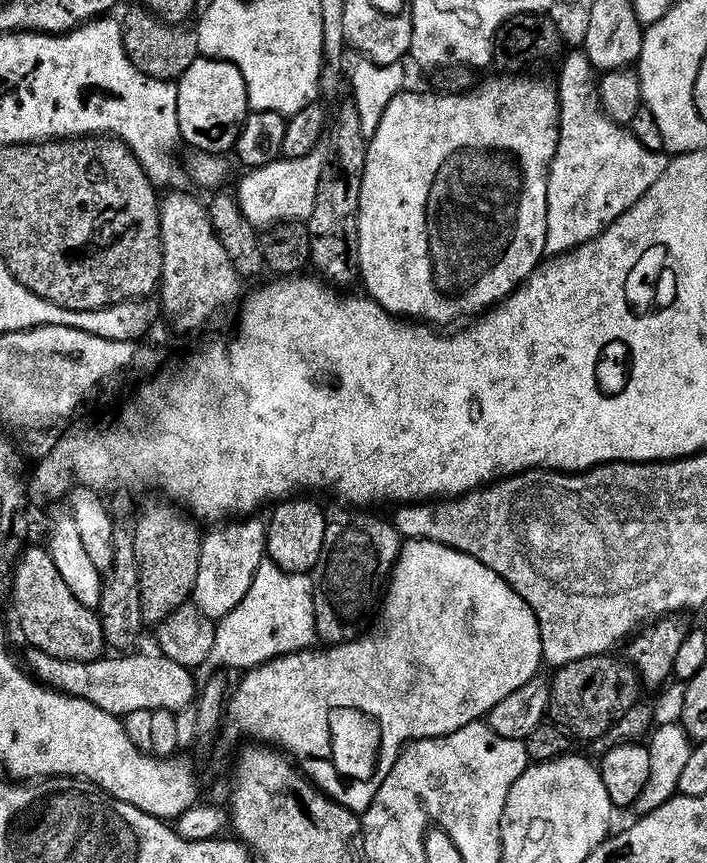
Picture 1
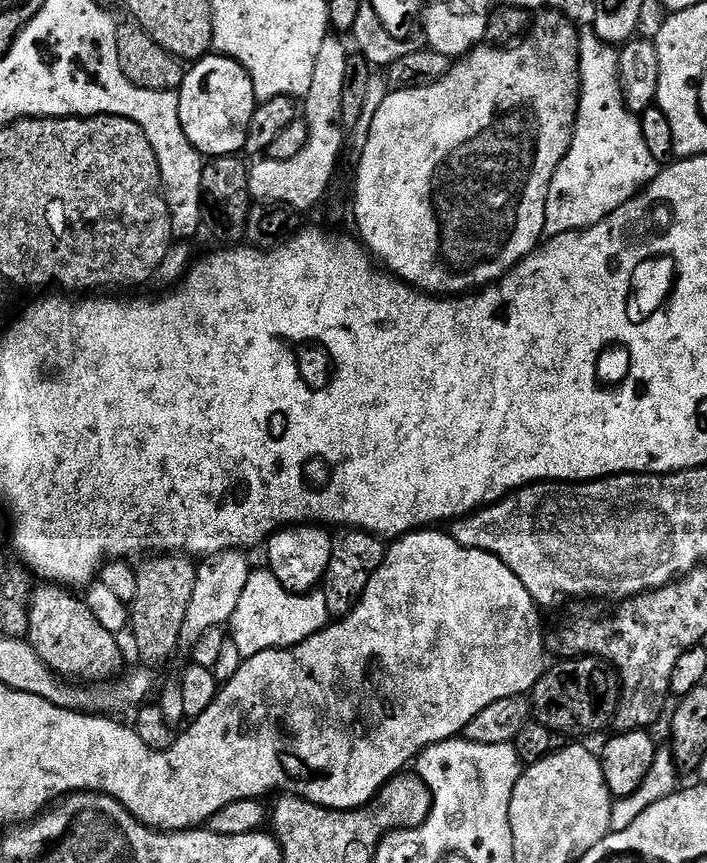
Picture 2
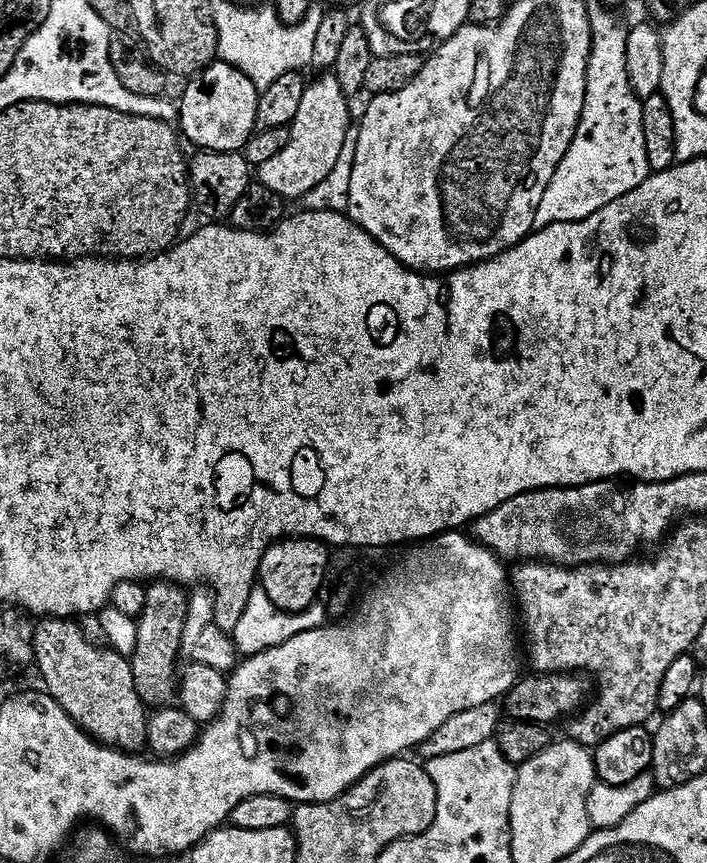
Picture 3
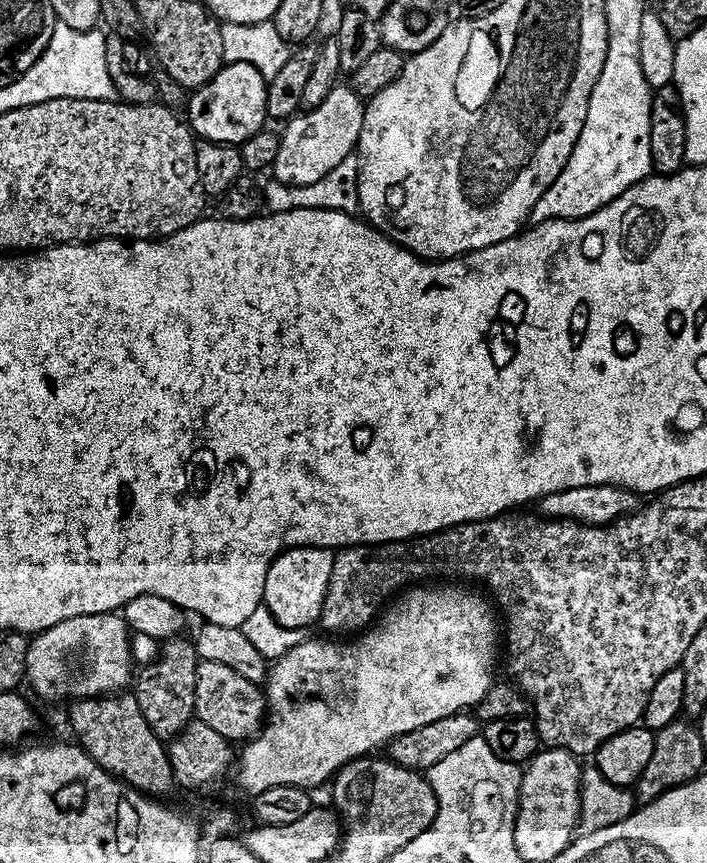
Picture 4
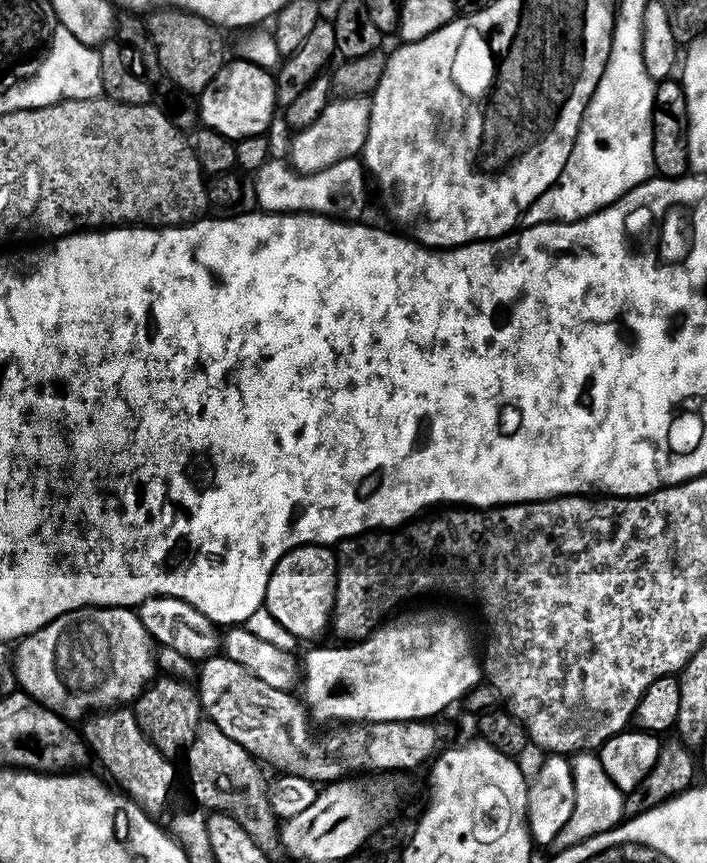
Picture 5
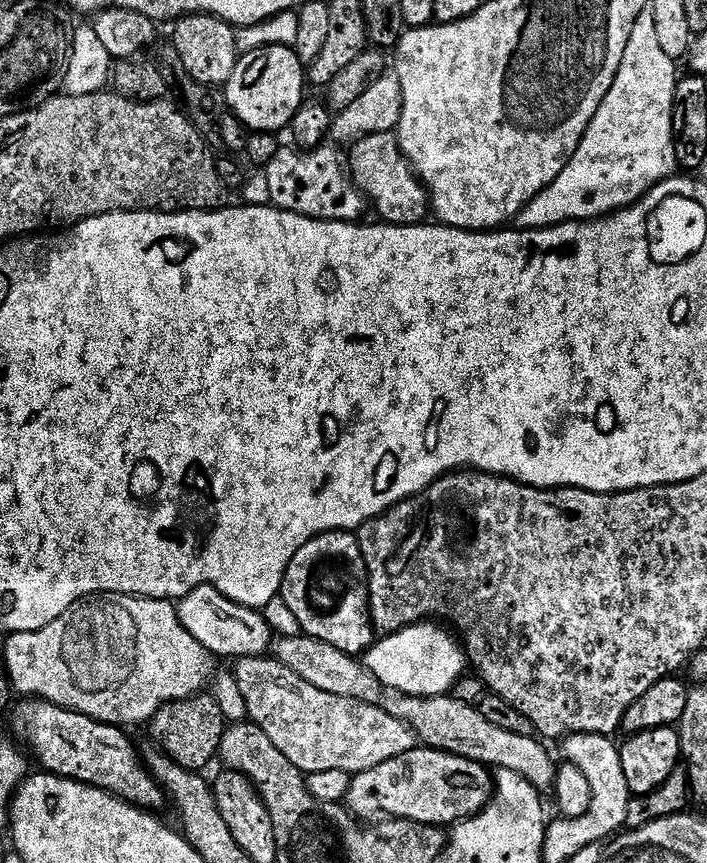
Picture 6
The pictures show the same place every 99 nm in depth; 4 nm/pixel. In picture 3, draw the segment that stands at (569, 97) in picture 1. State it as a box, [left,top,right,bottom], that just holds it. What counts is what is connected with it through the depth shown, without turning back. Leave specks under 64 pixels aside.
[536,2,650,229]

